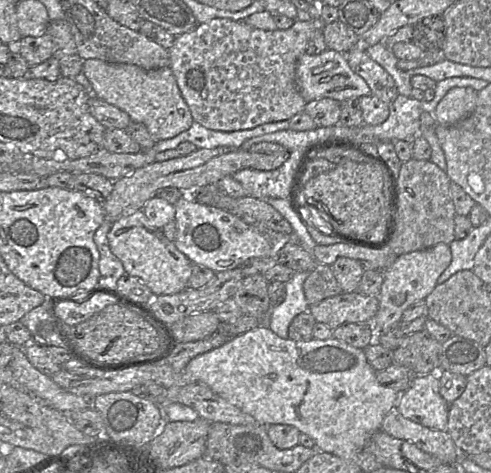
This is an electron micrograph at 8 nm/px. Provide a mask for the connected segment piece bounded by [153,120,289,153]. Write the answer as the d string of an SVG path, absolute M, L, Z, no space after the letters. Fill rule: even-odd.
M193 121L191 127L178 135L156 141L154 152L175 149L181 142L192 142L197 148L213 149L216 147L241 148L241 145L249 138L263 134L289 129L289 121L279 121L261 124L252 129L221 131L204 127L197 121Z

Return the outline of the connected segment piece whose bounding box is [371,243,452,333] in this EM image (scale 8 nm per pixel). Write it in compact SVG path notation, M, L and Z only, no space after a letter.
M439 243L432 247L399 255L394 263L383 270L383 284L378 299L378 310L371 323L375 333L390 330L400 322L403 311L411 304L425 298L437 285L439 276L451 263L450 246Z

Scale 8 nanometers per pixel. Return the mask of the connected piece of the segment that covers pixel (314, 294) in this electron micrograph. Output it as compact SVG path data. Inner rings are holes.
M320 263L306 278L303 289L309 306L342 293L342 289L332 272L331 265Z

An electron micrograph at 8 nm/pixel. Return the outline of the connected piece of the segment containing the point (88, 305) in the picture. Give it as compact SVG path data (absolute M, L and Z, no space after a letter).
M96 293L83 303L75 303L60 298L56 300L51 314L60 322L74 326L86 321L95 313L112 304L118 304L117 300L113 296L104 293Z

